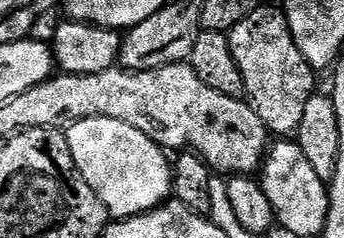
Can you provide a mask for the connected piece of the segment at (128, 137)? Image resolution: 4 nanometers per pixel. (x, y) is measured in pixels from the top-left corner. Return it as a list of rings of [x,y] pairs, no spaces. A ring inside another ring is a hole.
[[[88,118],[68,127],[64,135],[81,175],[109,209],[110,219],[146,214],[170,197],[173,189],[170,155],[139,132],[139,128],[123,124],[123,120]]]

